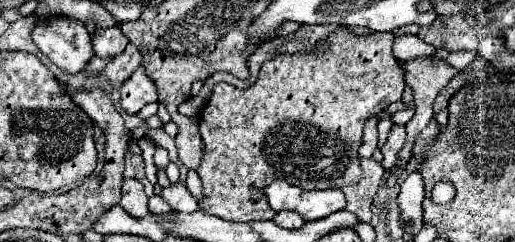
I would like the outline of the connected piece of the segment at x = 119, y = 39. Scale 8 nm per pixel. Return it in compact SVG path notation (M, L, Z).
M118 26L112 28L96 28L94 36L92 36L92 48L94 54L100 58L114 58L120 52L124 52L128 44L128 38L122 34L122 30Z

